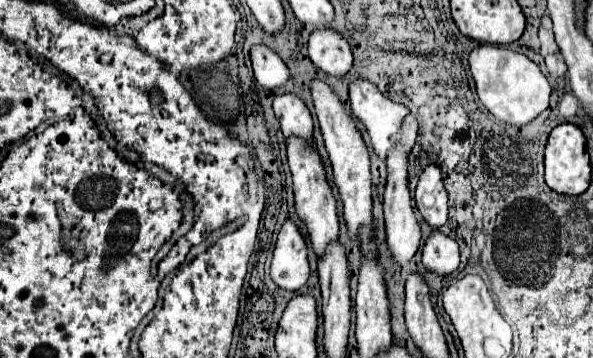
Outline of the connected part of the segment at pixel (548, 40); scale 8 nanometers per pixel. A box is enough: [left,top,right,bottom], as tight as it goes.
[539,16,557,58]

